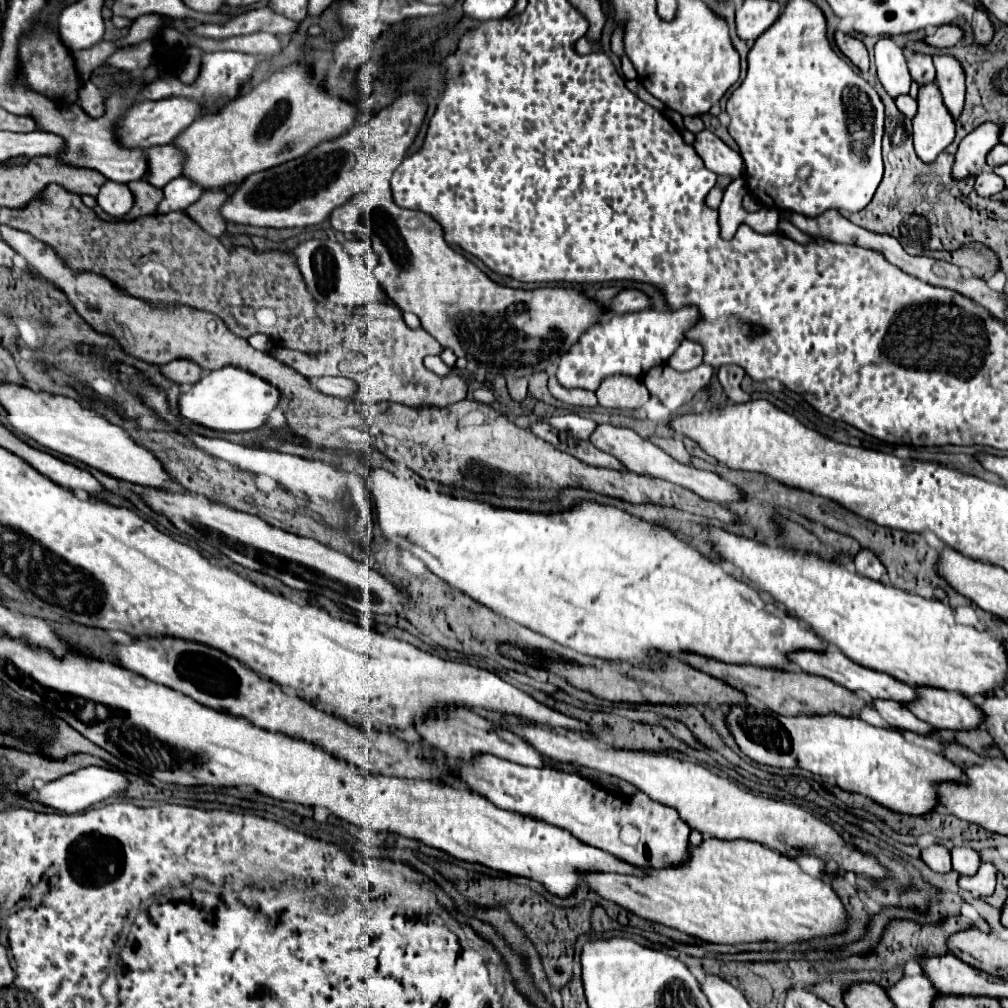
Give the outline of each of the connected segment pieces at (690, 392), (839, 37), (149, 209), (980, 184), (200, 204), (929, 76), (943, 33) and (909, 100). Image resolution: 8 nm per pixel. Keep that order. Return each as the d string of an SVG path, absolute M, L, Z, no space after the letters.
M668 364L652 368L644 376L644 384L652 396L656 396L668 410L676 412L688 404L696 392L700 392L712 378L712 368L702 364L690 372L676 372Z
M834 32L834 42L836 42L836 46L840 48L840 52L854 64L854 66L858 66L862 72L868 72L868 50L866 50L866 46L860 42L860 40L856 40L856 38L852 38L852 36L848 36L848 34L844 34L844 32Z
M144 182L142 190L136 190L136 206L124 216L124 220L136 220L146 214L156 214L160 200L162 200L162 190Z
M988 170L988 172L982 172L982 174L976 176L974 188L980 196L988 198L988 196L994 196L994 194L1004 190L1004 180L1000 180L1000 176L996 176L992 170Z
M206 190L196 204L192 204L186 212L192 220L196 220L208 234L222 236L226 231L226 222L220 215L220 208L224 204L224 192L220 190Z
M914 54L910 64L910 76L918 86L926 86L934 82L934 64L930 56L922 56L922 54Z
M940 26L936 28L936 32L932 34L926 34L924 36L924 42L930 44L930 46L936 46L936 48L950 48L954 44L958 44L962 40L962 30L960 28L954 28L954 26Z
M900 96L900 98L896 100L896 106L898 106L898 110L900 110L906 118L910 118L910 120L912 120L912 116L916 114L916 100L914 100L912 96Z

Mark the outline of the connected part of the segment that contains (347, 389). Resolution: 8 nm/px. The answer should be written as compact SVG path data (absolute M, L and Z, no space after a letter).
M322 376L316 380L310 380L322 394L326 396L336 396L336 398L352 398L356 392L356 384L348 378L330 378L330 376Z

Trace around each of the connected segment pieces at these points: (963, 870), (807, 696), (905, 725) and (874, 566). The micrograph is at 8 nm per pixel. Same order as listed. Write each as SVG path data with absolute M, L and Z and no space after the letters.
M970 846L952 848L952 868L958 874L972 876L972 874L976 874L978 866L980 866L980 854L976 850L972 850Z
M684 654L686 662L690 666L696 666L702 672L708 672L730 686L742 690L748 694L748 700L752 704L766 706L768 710L784 716L826 716L826 714L838 714L844 718L856 718L858 712L866 706L866 700L856 696L852 690L826 680L822 676L812 676L802 670L794 672L780 672L780 670L764 670L764 668L754 668L754 666L732 666L732 664L722 664L718 660L710 660L698 654Z
M874 700L874 708L896 730L910 730L920 736L930 736L936 732L936 728L932 728L932 724L918 720L904 704L896 704L892 700Z
M860 550L858 556L854 558L854 564L856 564L856 572L858 572L860 576L864 576L864 578L882 582L882 578L886 576L886 568L884 568L882 562L876 558L876 554L870 552L870 550Z

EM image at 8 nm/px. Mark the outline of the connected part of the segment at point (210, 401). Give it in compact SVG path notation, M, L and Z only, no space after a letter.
M226 366L206 374L190 388L184 388L178 398L178 410L184 420L210 430L250 432L266 422L268 412L274 410L278 402L280 402L280 392L272 384L246 370Z

